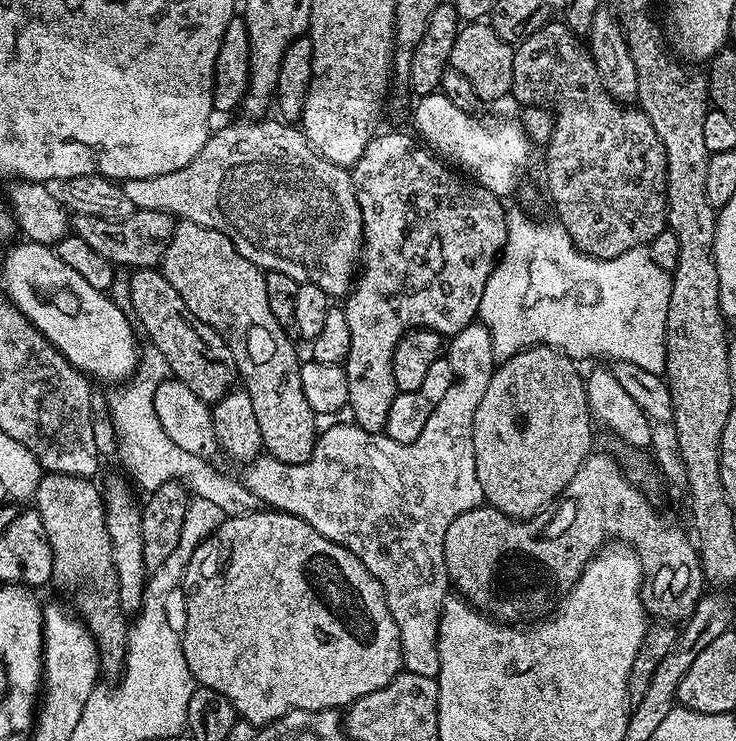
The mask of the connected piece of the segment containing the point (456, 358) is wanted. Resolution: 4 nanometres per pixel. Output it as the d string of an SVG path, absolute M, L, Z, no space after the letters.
M479 322L467 324L457 336L451 337L450 343L446 348L446 359L450 362L450 370L454 370L454 382L450 382L450 390L446 390L442 402L438 402L438 406L434 406L434 414L430 414L430 419L426 421L426 426L422 426L422 434L418 434L418 438L414 442L409 444L394 442L384 432L367 432L354 422L336 424L333 428L326 429L325 432L323 429L322 435L316 441L311 458L306 462L287 464L286 462L280 462L274 456L261 454L245 467L248 469L242 475L245 487L253 491L263 505L269 506L277 512L289 512L298 518L302 518L307 524L314 526L314 530L318 530L318 534L322 534L326 538L330 538L330 542L350 550L364 563L366 570L382 586L382 590L386 594L386 602L390 606L390 614L398 626L398 634L402 642L403 671L434 677L440 672L440 659L436 649L436 631L440 625L440 615L444 609L444 601L450 595L444 539L446 538L446 530L450 526L450 522L454 522L454 518L458 518L458 514L466 514L466 510L481 507L484 500L482 486L478 482L478 470L474 462L474 438L472 437L474 410L478 410L478 402L482 402L482 394L486 394L486 386L490 386L490 378L498 364L492 349L492 343L490 342L490 334L486 330L486 326Z

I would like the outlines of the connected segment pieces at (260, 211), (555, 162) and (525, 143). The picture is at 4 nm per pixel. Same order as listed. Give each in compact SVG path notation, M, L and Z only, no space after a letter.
M256 118L252 124L228 124L225 128L217 127L209 135L206 146L198 150L198 154L186 166L180 170L170 170L170 174L158 174L154 178L134 178L133 180L123 181L122 190L126 198L130 198L133 209L136 210L154 210L155 212L164 212L177 221L189 220L198 222L198 226L206 226L226 234L230 242L250 262L254 262L264 272L281 272L290 274L297 284L313 284L322 290L326 290L329 298L347 297L352 290L352 285L358 275L358 269L362 263L362 253L364 250L364 223L362 222L362 210L358 206L356 197L356 184L352 181L352 173L347 168L338 166L322 157L312 148L311 142L305 138L303 131L295 123L285 122L283 119L268 120L269 118Z
M549 22L544 25L544 27L537 30L534 34L530 34L526 39L523 40L522 43L515 45L514 48L514 78L512 79L512 90L511 95L513 97L516 96L517 105L520 106L543 106L546 108L551 108L553 116L556 117L556 121L554 122L554 134L551 138L548 139L548 143L546 145L546 151L548 151L548 165L545 166L544 172L548 175L548 192L552 195L552 200L556 203L556 216L555 219L562 225L562 227L570 234L570 238L572 239L573 244L576 245L577 248L580 249L581 252L585 252L588 256L598 256L601 258L607 258L610 256L617 256L618 254L622 254L626 250L634 250L635 248L643 248L652 243L652 240L655 239L660 232L665 230L667 222L668 222L668 199L666 198L666 150L662 146L662 142L658 138L658 134L652 129L652 123L650 122L650 118L639 106L621 106L612 95L606 90L606 86L602 82L602 78L600 77L599 71L595 66L595 60L592 57L589 49L586 47L585 41L581 39L581 37L577 36L576 33L571 32L569 30L568 25L563 22Z
M437 90L428 95L421 95L416 101L416 109L412 112L412 120L416 123L415 135L435 155L447 162L453 169L459 170L470 180L475 180L486 190L490 190L495 196L507 198L515 193L525 179L524 167L532 156L533 141L529 140L526 130L521 126L519 119L512 120L483 120L480 114L473 114L462 110L462 106L454 106L450 98Z

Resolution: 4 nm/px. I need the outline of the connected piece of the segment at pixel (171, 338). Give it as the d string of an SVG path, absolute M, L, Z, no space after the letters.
M138 268L131 273L128 280L128 298L132 302L131 311L136 311L135 319L148 334L151 347L165 356L169 363L171 375L177 380L186 382L194 394L209 402L220 400L225 394L233 391L237 383L238 373L234 354L230 346L226 346L224 336L218 334L206 322L202 322L195 314L190 314L190 306L170 286L163 271L156 268Z

